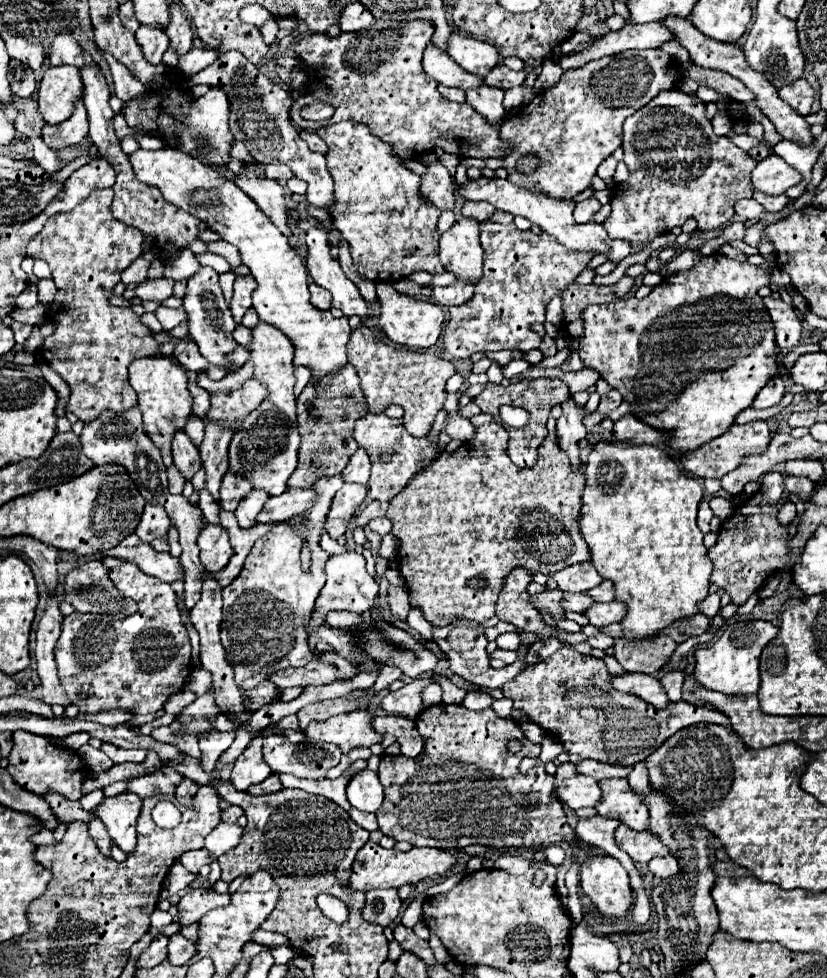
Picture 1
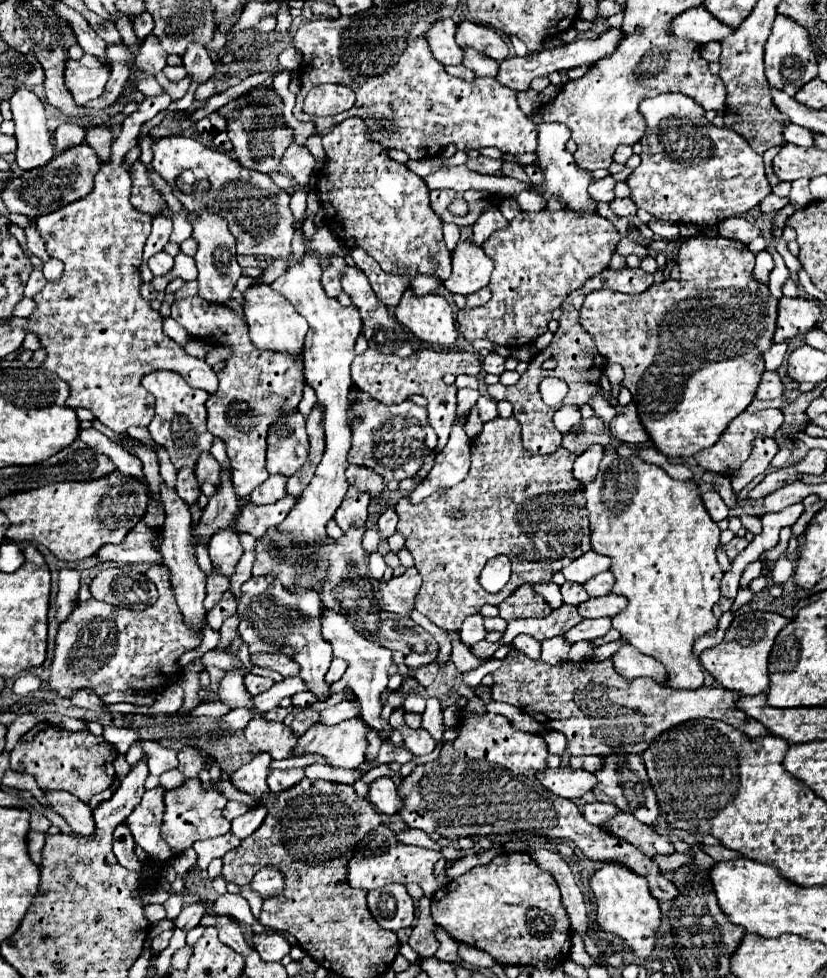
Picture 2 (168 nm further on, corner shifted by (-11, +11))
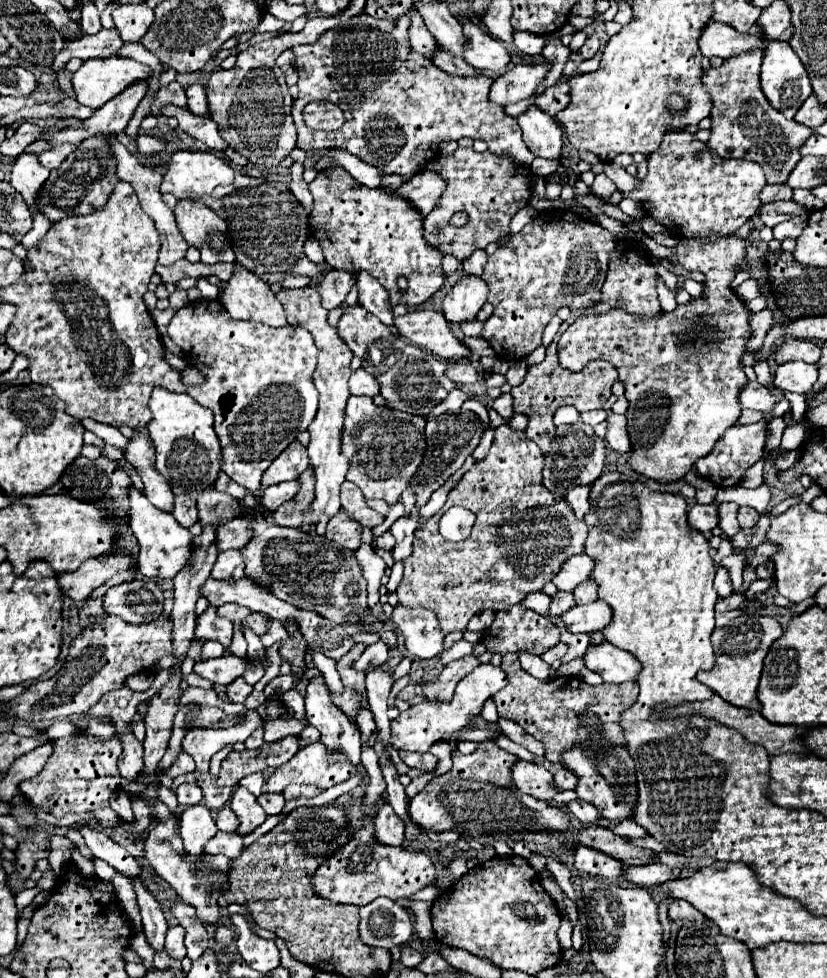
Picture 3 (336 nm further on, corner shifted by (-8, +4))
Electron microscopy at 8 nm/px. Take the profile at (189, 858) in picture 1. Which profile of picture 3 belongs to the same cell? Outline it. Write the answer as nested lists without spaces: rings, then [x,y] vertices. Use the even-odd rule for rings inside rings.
[[[216,832],[206,842],[204,852],[208,852],[208,854],[224,854],[228,858],[238,858],[240,852],[242,852],[242,838],[236,836],[236,832],[232,832],[232,834]]]

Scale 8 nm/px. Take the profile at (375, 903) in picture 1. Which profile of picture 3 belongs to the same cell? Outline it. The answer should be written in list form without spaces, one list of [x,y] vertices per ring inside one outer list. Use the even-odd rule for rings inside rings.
[[[388,898],[360,908],[360,940],[374,948],[394,948],[408,942],[412,934],[410,914]]]

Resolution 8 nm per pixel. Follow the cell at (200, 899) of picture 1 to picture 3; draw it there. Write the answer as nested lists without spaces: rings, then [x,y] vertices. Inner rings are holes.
[[[174,926],[166,934],[166,954],[174,960],[182,960],[186,956],[186,946],[184,946],[184,928]]]

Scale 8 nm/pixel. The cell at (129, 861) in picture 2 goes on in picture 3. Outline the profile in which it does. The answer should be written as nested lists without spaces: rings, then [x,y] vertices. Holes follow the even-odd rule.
[[[132,880],[132,882],[134,882],[134,890],[138,894],[138,906],[140,906],[140,914],[142,914],[144,936],[146,936],[146,940],[154,952],[162,952],[164,936],[168,930],[162,908],[160,908],[158,900],[146,890],[142,880]]]

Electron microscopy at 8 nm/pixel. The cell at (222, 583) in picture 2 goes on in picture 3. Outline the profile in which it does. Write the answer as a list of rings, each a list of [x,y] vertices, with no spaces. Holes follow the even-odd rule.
[[[208,606],[208,610],[196,620],[196,636],[194,638],[198,642],[216,640],[226,650],[230,650],[230,642],[232,642],[232,622],[226,620],[226,618],[220,618],[216,614],[216,608]]]

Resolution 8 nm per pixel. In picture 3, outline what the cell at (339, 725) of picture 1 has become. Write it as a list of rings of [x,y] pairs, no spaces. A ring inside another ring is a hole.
[[[320,742],[298,750],[288,760],[288,764],[282,764],[274,770],[274,774],[266,782],[266,790],[282,792],[288,784],[314,784],[324,792],[356,774],[356,768],[346,760],[340,758],[340,762],[328,764],[326,758],[328,752]]]

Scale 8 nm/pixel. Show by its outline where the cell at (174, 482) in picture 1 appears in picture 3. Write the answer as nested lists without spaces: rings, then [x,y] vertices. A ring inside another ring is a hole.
[[[176,496],[174,498],[174,510],[172,516],[176,522],[184,528],[190,528],[198,522],[198,510],[196,510],[196,498],[194,496]]]

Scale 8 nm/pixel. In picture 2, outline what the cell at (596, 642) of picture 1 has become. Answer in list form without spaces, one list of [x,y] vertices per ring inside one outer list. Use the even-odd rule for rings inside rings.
[[[583,619],[579,625],[565,633],[569,643],[577,643],[583,639],[603,637],[611,629],[611,619]]]

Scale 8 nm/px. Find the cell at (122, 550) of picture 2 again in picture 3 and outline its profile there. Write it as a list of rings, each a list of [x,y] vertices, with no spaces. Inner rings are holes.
[[[116,552],[112,556],[106,556],[106,560],[86,560],[76,572],[62,572],[56,578],[68,598],[72,598],[74,602],[82,602],[92,594],[94,588],[102,586],[110,576],[124,570],[128,570],[128,556]]]

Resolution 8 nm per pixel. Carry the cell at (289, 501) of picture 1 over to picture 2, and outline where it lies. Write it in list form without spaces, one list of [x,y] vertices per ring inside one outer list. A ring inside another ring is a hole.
[[[285,495],[279,501],[263,507],[247,503],[239,515],[237,529],[251,533],[253,537],[263,537],[269,527],[277,527],[285,519],[285,515],[295,507],[295,503],[297,497],[293,495]]]

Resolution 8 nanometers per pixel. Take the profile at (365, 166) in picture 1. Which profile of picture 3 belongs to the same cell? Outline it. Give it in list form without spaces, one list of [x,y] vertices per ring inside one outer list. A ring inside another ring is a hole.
[[[330,168],[318,172],[316,180],[310,184],[314,196],[314,208],[310,212],[312,238],[320,244],[326,262],[334,270],[344,270],[350,274],[368,272],[374,276],[390,294],[390,304],[418,306],[426,302],[444,284],[442,272],[442,252],[424,244],[422,236],[422,216],[396,200],[390,190],[356,186],[354,178],[342,168]],[[404,276],[408,280],[408,290],[404,296],[396,290],[396,280]]]

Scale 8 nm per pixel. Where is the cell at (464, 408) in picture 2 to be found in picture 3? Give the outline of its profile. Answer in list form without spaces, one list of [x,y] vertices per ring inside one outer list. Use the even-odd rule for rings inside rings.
[[[456,410],[456,412],[446,412],[440,414],[432,420],[426,422],[426,450],[424,450],[424,460],[416,472],[416,476],[412,476],[410,480],[410,490],[416,496],[416,504],[424,506],[432,492],[436,492],[440,486],[444,486],[444,482],[462,468],[462,464],[466,462],[466,458],[474,452],[474,448],[480,444],[480,438],[484,434],[484,426],[480,422],[480,418],[470,412],[470,410]]]

